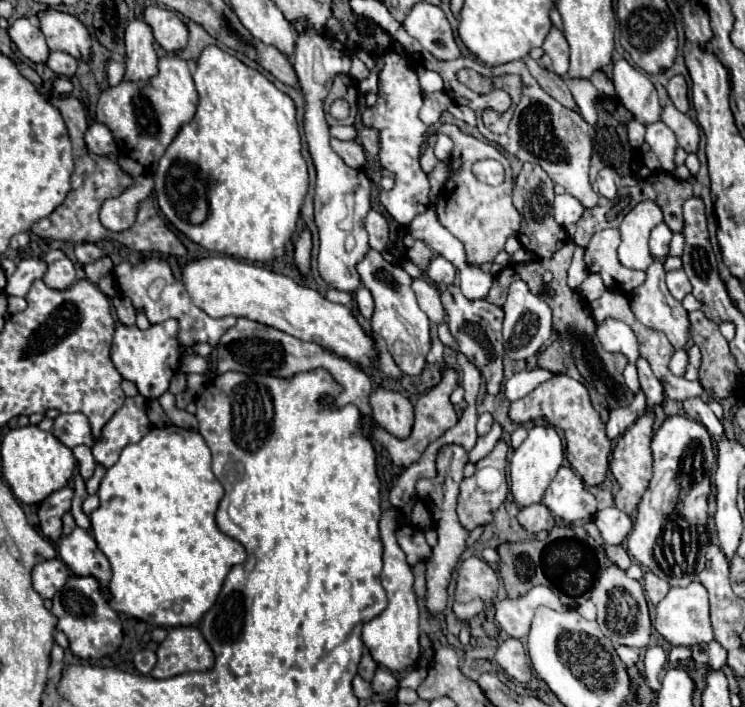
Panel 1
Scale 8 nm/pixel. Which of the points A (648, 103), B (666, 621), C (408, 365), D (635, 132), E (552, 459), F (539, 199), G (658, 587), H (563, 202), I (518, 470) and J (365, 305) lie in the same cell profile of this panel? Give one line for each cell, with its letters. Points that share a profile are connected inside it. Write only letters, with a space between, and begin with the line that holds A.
A
B
C
D
E I
F
G
H
J

